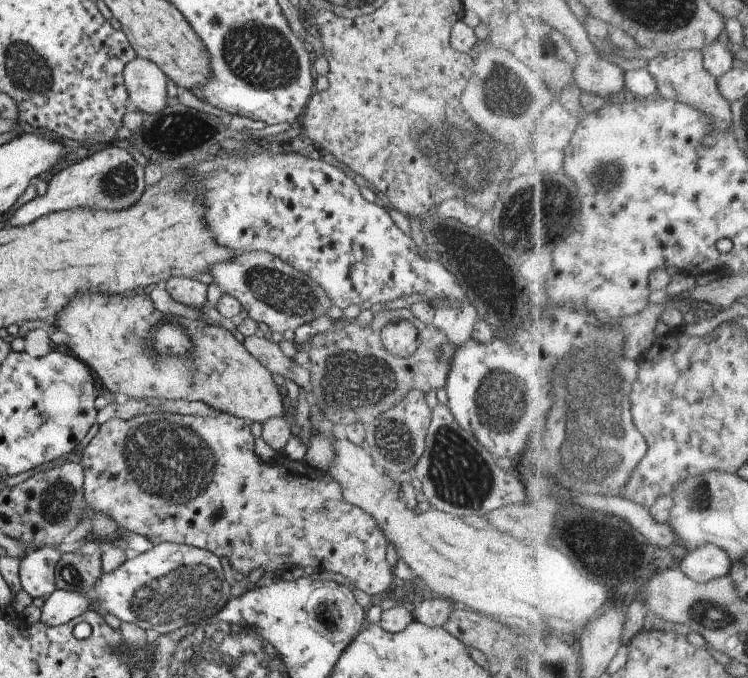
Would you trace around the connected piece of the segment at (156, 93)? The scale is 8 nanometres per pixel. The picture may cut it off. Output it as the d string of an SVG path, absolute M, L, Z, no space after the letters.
M135 57L122 72L128 106L142 114L157 114L170 101L166 94L167 76L153 62Z

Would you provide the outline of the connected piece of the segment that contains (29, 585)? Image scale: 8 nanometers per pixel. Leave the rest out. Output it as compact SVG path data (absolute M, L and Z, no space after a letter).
M40 547L27 552L18 564L20 588L33 598L46 598L55 589L57 561L62 554L53 547Z

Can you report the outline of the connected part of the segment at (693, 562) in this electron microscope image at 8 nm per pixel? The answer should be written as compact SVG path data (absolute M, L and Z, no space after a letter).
M705 544L697 549L688 550L678 565L695 582L706 583L729 575L732 560L720 546Z

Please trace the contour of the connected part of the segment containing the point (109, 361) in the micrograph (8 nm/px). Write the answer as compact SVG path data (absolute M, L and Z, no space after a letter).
M81 292L73 296L59 312L55 322L51 322L57 330L67 334L69 341L67 346L75 358L85 363L93 375L97 375L101 384L110 392L121 392L129 398L141 399L167 399L187 400L203 402L219 413L227 413L235 418L241 418L246 422L262 424L269 417L284 416L283 402L279 397L277 385L273 383L270 372L257 362L251 354L243 348L233 334L219 326L212 326L201 319L187 320L175 315L169 322L177 322L179 326L185 326L185 332L189 338L193 338L193 346L189 348L189 354L185 358L157 358L153 350L149 350L149 332L157 322L165 322L164 313L153 308L149 295L135 294L89 294Z

